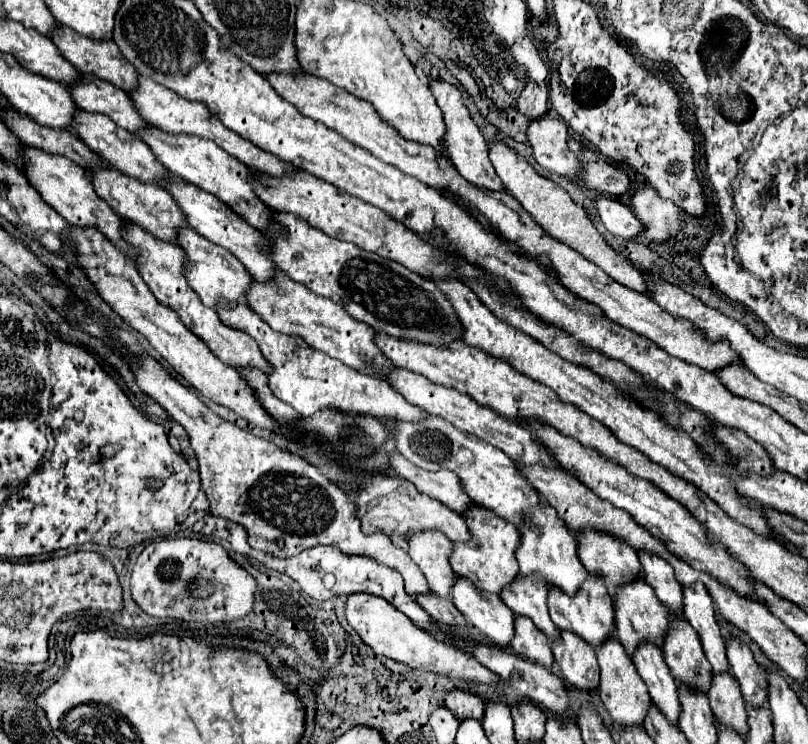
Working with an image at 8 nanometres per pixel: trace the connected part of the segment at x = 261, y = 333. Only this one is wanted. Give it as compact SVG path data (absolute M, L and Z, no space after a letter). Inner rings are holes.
M228 305L218 307L220 319L234 329L240 329L248 335L252 335L266 357L268 363L272 363L274 373L268 377L268 385L272 393L292 405L300 415L310 417L316 413L320 407L332 405L342 411L356 411L356 413L368 413L374 417L384 417L384 419L404 419L404 421L418 421L418 419L428 419L428 413L424 409L408 403L390 383L384 383L382 379L374 379L368 375L360 375L356 369L340 363L338 359L332 359L312 347L308 347L302 339L280 335L278 331L272 331L268 323L260 319L252 309L246 305Z

